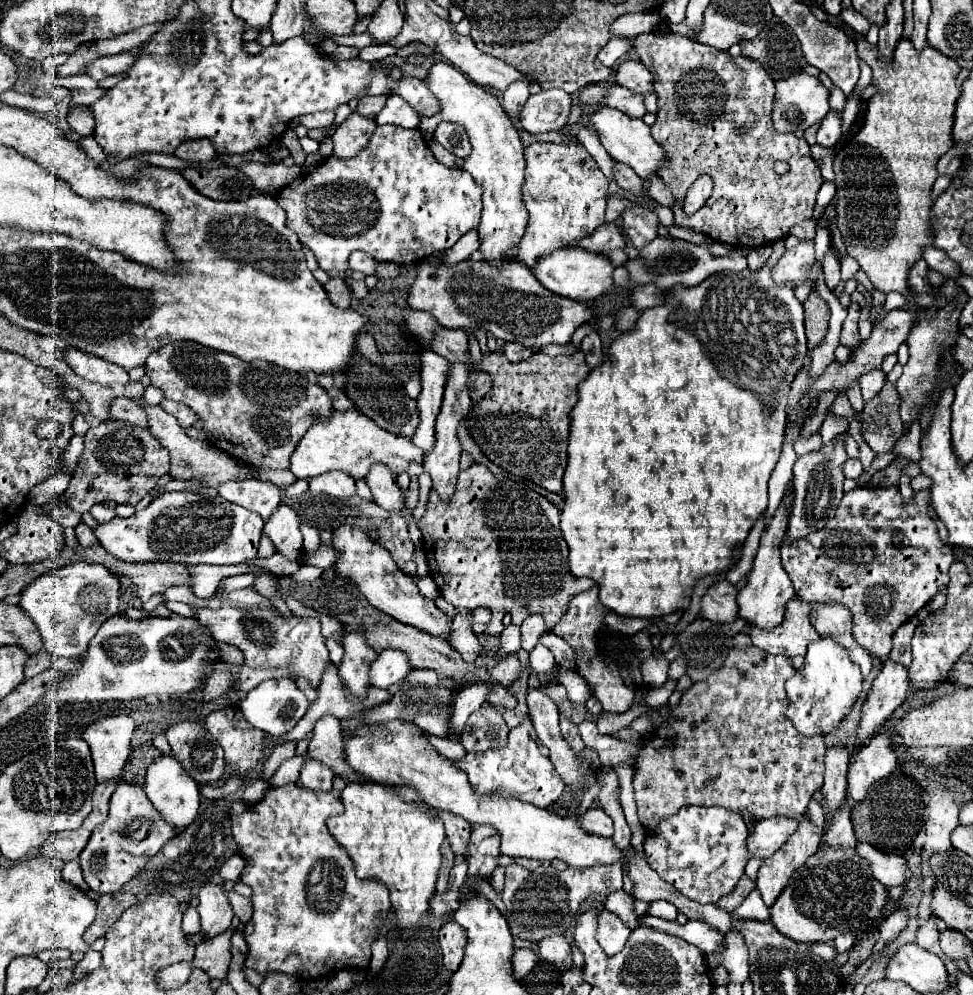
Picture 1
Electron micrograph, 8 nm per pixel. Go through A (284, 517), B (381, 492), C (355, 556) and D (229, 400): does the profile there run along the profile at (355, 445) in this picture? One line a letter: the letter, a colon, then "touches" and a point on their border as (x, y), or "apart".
A: apart
B: touches (383, 463)
C: apart
D: touches (305, 433)

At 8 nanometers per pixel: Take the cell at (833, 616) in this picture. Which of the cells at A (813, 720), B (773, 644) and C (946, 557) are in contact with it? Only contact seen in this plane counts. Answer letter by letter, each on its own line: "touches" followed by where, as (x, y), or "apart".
A: touches (847, 649)
B: touches (810, 620)
C: touches (851, 617)

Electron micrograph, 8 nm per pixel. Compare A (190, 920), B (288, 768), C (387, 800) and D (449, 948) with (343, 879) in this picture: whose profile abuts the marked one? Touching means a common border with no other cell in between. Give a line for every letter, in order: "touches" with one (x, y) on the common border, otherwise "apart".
A: apart
B: touches (284, 783)
C: touches (349, 854)
D: apart

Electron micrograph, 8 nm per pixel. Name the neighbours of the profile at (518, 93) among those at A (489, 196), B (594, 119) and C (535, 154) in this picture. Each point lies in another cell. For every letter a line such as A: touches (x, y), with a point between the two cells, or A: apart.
A: touches (505, 111)
B: apart
C: apart

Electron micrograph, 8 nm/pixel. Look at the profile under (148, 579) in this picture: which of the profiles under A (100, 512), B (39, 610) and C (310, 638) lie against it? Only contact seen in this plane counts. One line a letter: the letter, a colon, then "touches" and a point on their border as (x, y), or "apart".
A: apart
B: touches (110, 571)
C: touches (176, 584)

